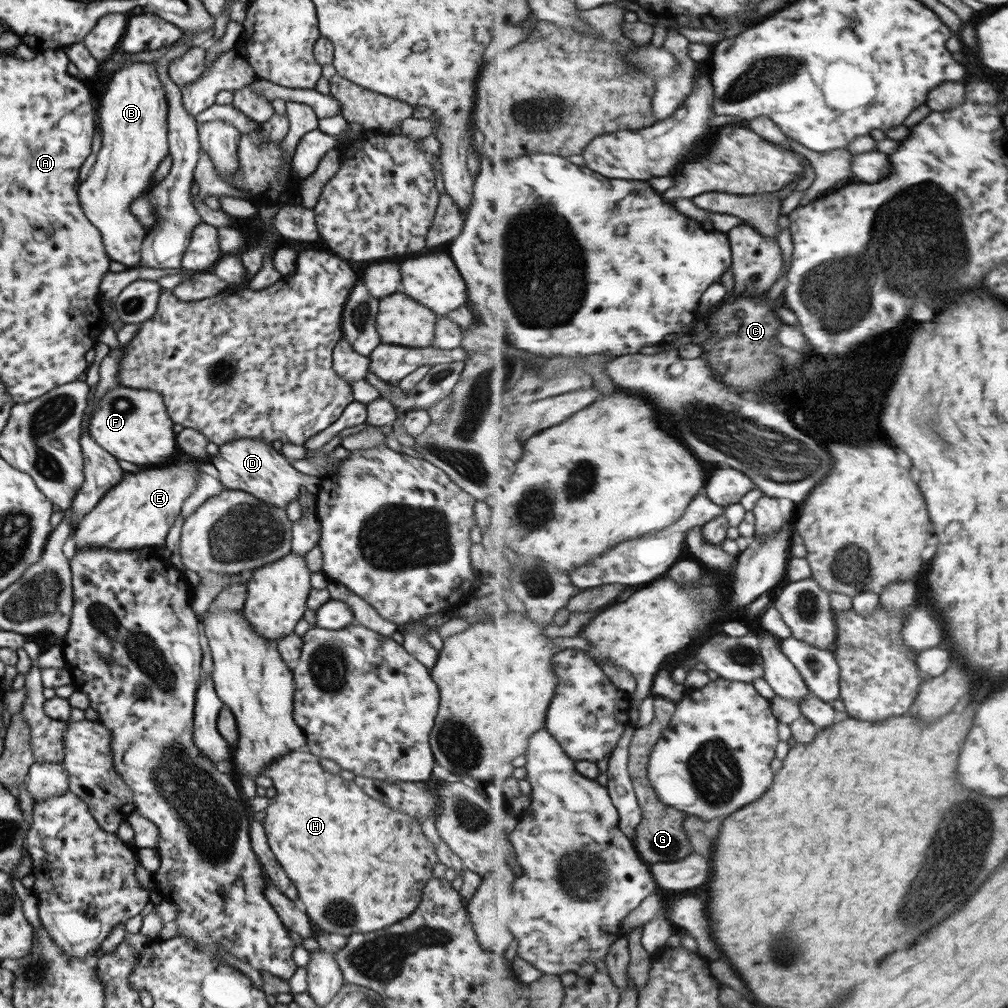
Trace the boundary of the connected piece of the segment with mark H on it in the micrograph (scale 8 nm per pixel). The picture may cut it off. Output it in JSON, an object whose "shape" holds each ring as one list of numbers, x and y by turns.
{"shape":[[305,749,295,750,291,754,281,755,271,762,265,763,265,766,260,772,261,775,267,776,271,779,272,786,270,790,270,800,265,809,265,816,262,820,264,833,270,851,274,854,275,860,279,866,285,870,287,878,297,888,297,896,303,904,298,904,303,912,308,916,311,924,315,924,319,929,325,930,328,934,341,934,345,937,351,933,363,934,366,932,373,932,374,930,381,930,393,922,399,922,407,918,409,914,415,910,421,898,421,888,425,886,425,882,431,877,431,868,438,862,435,854,435,847,429,842,429,839,422,833,420,825,418,825,414,818,407,816,400,810,391,808,385,803,376,801,374,798,367,796,354,782,345,780,339,775,331,774,323,771,319,765,319,758,313,754,309,754]]}

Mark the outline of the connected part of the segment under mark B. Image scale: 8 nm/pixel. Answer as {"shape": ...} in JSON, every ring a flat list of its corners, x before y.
{"shape":[[151,63,129,64,107,77,107,87,101,93,102,97,95,110,95,122,101,134,100,147,85,181,78,186,76,191,80,209,85,218,99,231,109,260,121,263,125,268,133,268,139,265,140,246,147,227,137,222,137,219,128,211,128,206,136,198,143,196,154,184,151,175,168,151,166,90]]}

